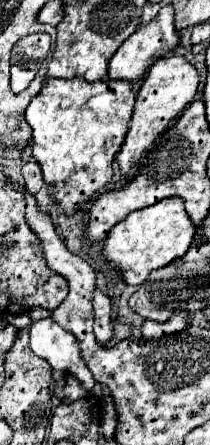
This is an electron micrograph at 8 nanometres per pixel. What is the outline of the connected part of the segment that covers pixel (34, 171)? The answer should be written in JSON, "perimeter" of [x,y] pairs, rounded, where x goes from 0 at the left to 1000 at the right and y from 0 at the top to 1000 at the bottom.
{"perimeter":[[[133,364],[105,373],[105,391],[114,391],[114,404],[124,404],[124,427],[143,436],[171,436],[200,418],[210,418],[210,404],[200,404],[200,387],[190,387],[190,373],[171,364]]]}

